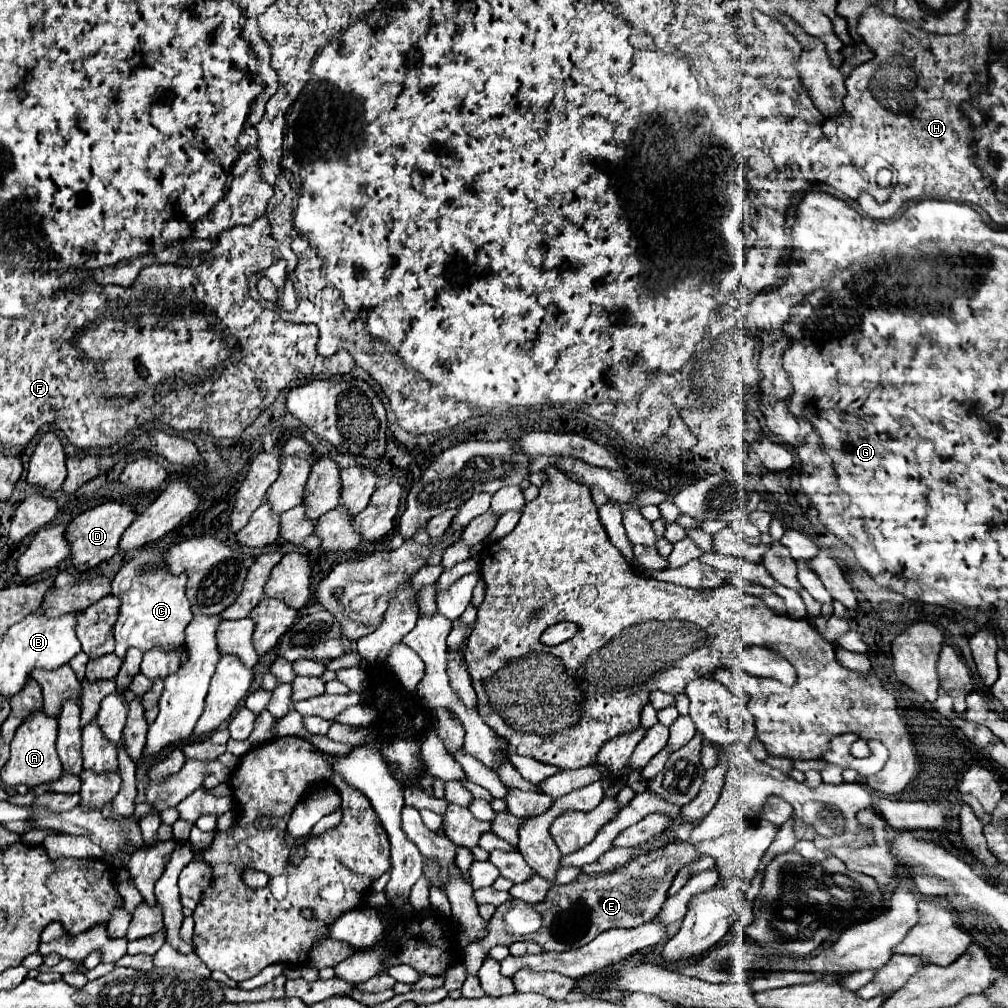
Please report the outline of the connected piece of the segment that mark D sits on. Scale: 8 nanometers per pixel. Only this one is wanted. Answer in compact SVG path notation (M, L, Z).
M106 500L94 508L78 514L68 524L68 542L72 546L72 564L78 570L86 570L86 568L100 564L102 560L108 560L110 556L114 556L124 530L134 522L134 518L136 518L134 508L122 500Z

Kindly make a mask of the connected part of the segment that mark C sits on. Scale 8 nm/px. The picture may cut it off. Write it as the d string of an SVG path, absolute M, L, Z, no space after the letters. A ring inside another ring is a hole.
M146 544L140 548L132 560L128 560L112 580L112 594L122 598L118 622L114 626L116 650L114 654L124 658L126 650L136 646L138 650L146 652L154 646L162 650L172 650L182 646L184 642L184 628L190 620L190 602L186 598L186 582L188 576L182 572L174 576L168 566L164 564L164 552L156 544Z

